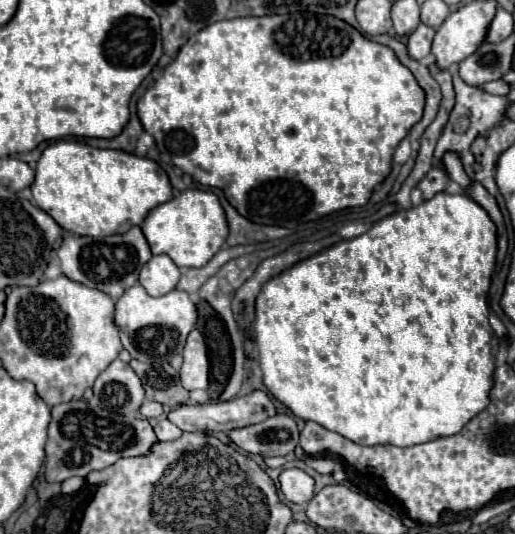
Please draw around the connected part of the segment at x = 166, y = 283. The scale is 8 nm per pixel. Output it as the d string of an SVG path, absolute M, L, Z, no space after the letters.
M153 255L139 273L139 283L151 297L161 297L175 289L179 267L167 255Z

